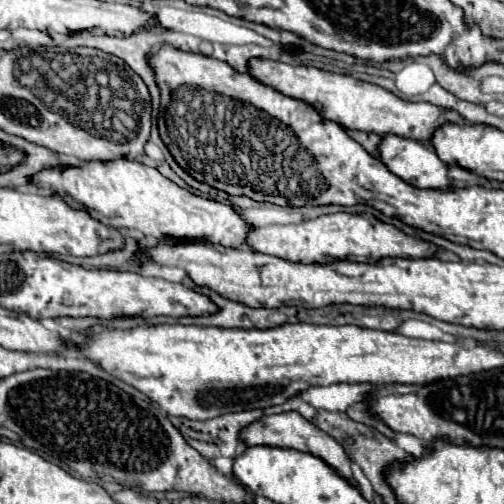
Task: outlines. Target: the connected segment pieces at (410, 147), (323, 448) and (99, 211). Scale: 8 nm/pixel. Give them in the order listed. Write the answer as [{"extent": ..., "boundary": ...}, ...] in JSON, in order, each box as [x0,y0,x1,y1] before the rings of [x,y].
[{"extent":[379,134,449,188],"boundary":[[[385,134],[379,144],[379,160],[401,180],[417,188],[449,188],[445,162],[439,160],[435,150],[417,140]]]},{"extent":[239,412,355,484],"boundary":[[[283,412],[283,414],[273,414],[273,416],[263,416],[255,422],[251,422],[249,426],[245,426],[239,432],[239,438],[247,444],[247,446],[279,446],[279,448],[295,448],[301,452],[311,452],[319,458],[323,458],[329,466],[333,466],[339,474],[343,474],[351,484],[355,484],[353,476],[351,476],[351,468],[349,468],[349,458],[345,454],[345,450],[341,448],[341,444],[331,438],[329,434],[325,434],[323,430],[319,430],[315,424],[311,424],[309,420],[305,420],[301,414],[297,412]]]},{"extent":[33,162,253,248],"boundary":[[[89,162],[83,168],[49,168],[33,178],[35,186],[49,188],[59,196],[71,196],[95,220],[115,228],[135,228],[147,238],[187,238],[207,240],[227,248],[245,244],[253,226],[231,206],[211,198],[197,196],[165,178],[159,170],[143,166],[141,162]]]}]

